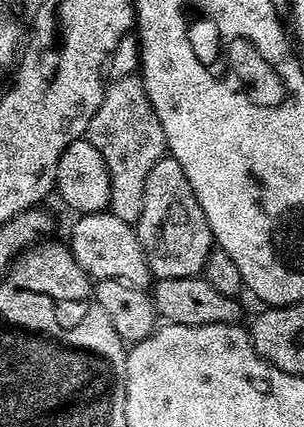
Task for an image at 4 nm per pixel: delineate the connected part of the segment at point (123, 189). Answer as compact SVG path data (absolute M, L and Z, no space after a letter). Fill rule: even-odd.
M120 75L104 89L102 102L95 112L87 138L100 147L111 168L112 191L109 206L113 217L135 224L147 206L147 189L157 163L166 155L167 128L147 96L144 79L140 75Z

